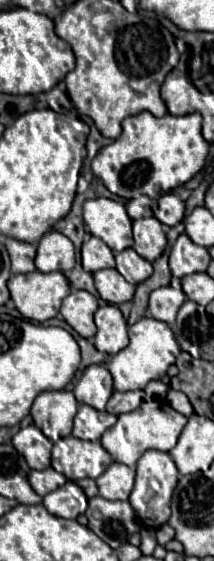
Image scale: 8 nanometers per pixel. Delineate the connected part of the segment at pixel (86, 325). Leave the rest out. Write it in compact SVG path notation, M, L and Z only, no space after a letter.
M73 290L61 304L63 320L83 338L95 336L93 314L97 310L97 298L85 290Z

